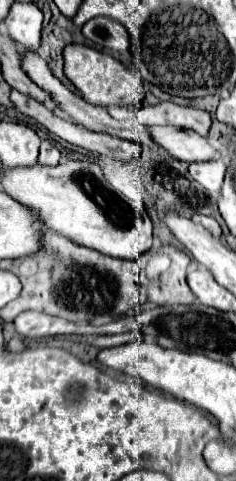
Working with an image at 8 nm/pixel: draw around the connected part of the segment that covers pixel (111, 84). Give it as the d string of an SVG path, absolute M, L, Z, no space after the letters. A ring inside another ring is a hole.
M68 44L64 48L64 74L78 88L82 98L90 104L98 104L98 106L118 104L126 108L136 108L144 98L144 88L138 72L130 70L120 60L102 54L94 48L88 48L84 44Z

